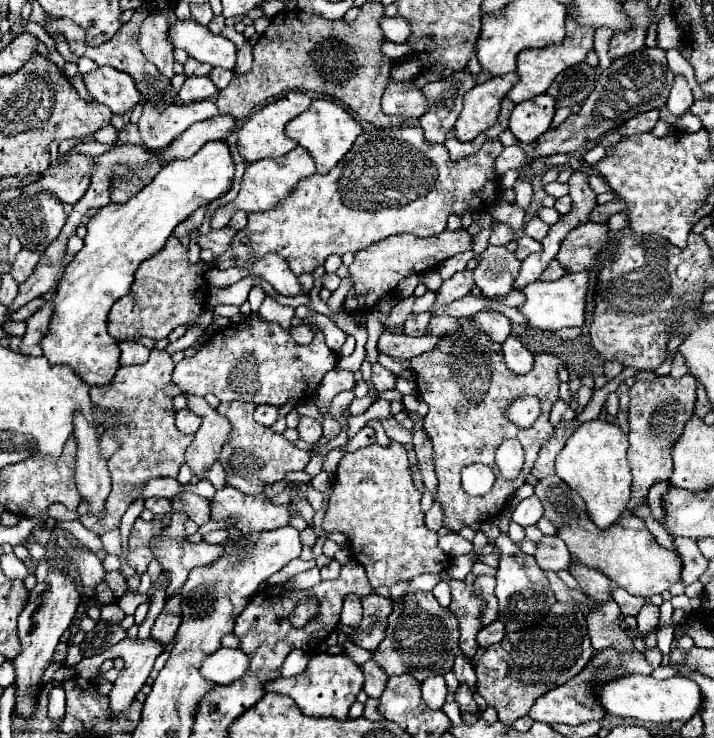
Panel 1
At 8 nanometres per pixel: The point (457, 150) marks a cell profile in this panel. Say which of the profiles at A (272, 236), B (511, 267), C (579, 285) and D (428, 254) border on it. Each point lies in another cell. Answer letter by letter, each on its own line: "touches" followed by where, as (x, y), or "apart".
A: touches (464, 156)
B: apart
C: apart
D: apart

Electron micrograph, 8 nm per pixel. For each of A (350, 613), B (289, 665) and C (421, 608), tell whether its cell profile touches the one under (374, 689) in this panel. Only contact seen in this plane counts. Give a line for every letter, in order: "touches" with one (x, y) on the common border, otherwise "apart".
A: apart
B: apart
C: touches (379, 667)

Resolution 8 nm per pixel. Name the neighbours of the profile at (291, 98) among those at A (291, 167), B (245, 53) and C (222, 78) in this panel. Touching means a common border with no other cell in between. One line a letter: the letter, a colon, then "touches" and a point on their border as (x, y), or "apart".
A: touches (273, 157)
B: apart
C: apart

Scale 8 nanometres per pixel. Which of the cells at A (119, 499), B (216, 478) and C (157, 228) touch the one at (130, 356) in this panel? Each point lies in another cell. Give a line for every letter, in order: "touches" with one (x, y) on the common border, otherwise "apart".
A: touches (137, 364)
B: apart
C: touches (118, 354)

